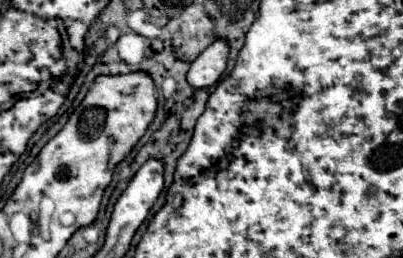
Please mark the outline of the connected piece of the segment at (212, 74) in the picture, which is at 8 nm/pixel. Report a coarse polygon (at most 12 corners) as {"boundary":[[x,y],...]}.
{"boundary":[[217,38],[187,72],[193,88],[215,84],[227,68],[229,46]]}

